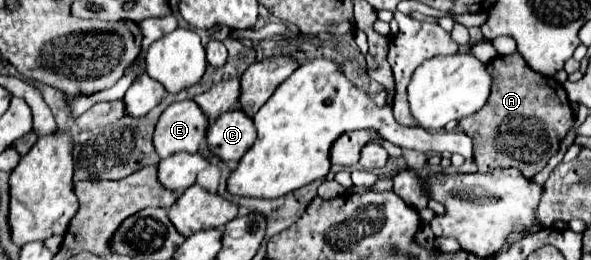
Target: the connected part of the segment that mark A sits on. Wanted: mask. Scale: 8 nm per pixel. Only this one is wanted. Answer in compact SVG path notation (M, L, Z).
M519 53L499 55L487 65L493 75L491 97L487 105L477 113L459 121L459 127L475 141L475 163L481 173L489 169L519 169L527 179L533 179L559 151L563 137L575 125L575 117L567 95L559 81L551 77L543 77L527 63Z

